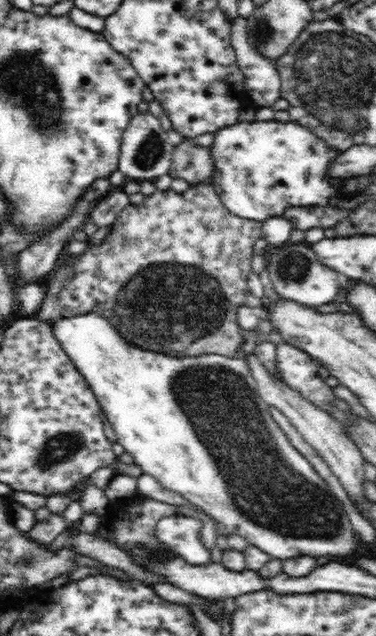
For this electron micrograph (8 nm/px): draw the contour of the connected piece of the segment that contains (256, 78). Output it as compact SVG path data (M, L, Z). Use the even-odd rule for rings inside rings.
M237 16L232 24L232 46L244 76L245 93L259 107L273 106L280 98L281 79L275 59L259 55L249 42L246 18Z

